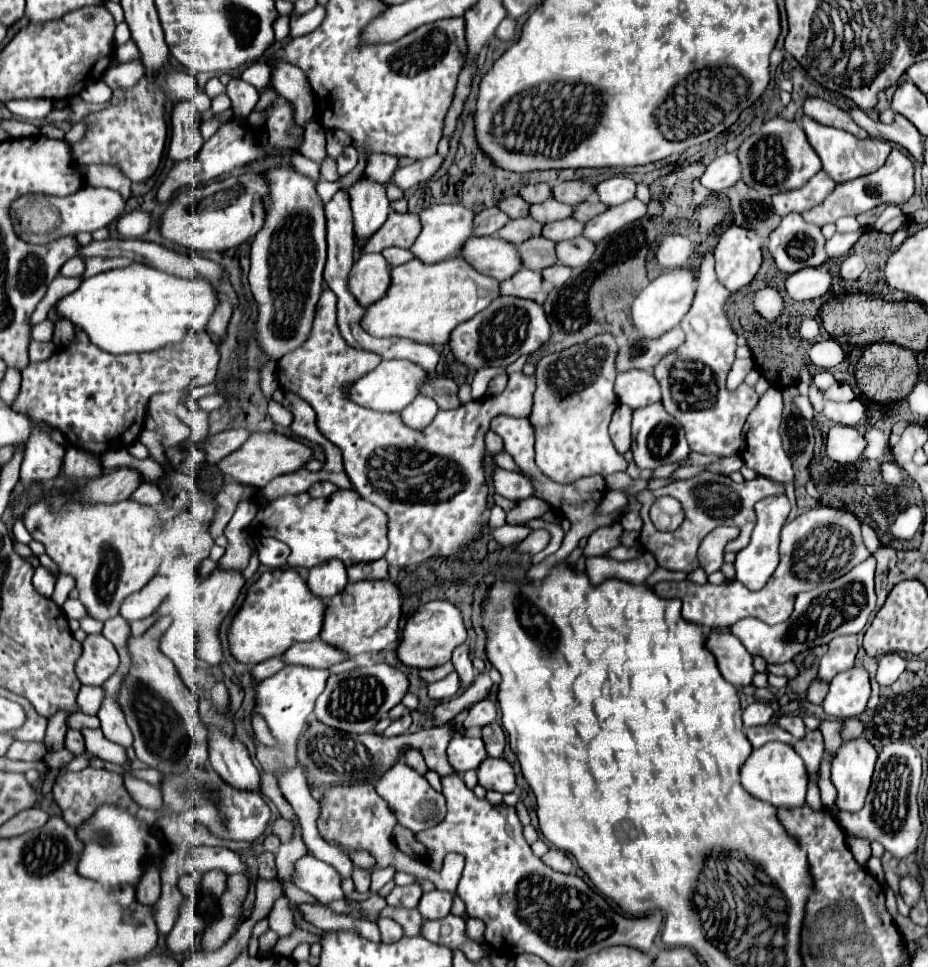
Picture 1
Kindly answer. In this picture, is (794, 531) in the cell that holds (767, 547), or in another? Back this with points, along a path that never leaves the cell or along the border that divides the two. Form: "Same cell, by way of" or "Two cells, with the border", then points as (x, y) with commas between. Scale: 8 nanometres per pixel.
Two cells, with the border (735, 579), (742, 582), (752, 591), (759, 591), (765, 587), (765, 584), (776, 572), (780, 562), (780, 554), (778, 553), (780, 533), (786, 523)

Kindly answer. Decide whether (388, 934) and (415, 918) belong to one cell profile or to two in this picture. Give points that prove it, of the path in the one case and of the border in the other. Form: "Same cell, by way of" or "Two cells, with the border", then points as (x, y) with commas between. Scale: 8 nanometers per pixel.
Two cells, with the border (377, 920), (382, 920), (383, 918), (392, 918), (393, 920), (395, 920), (395, 922), (401, 924), (404, 930), (404, 935)

